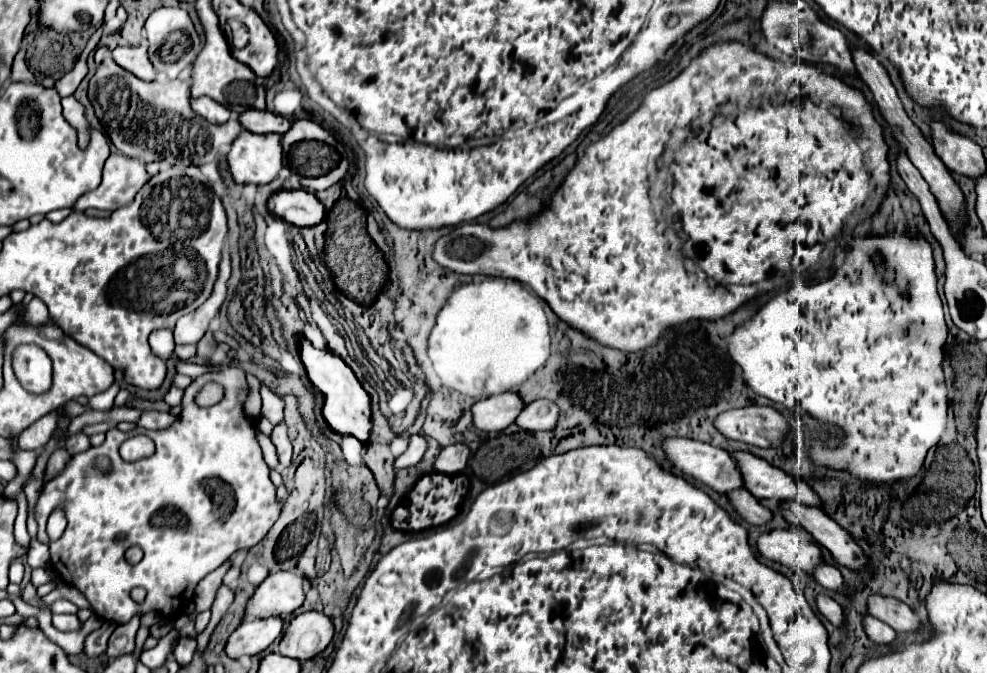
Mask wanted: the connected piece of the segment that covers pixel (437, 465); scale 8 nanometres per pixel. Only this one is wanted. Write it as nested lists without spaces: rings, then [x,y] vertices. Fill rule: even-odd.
[[[456,444],[456,446],[446,446],[440,450],[440,454],[434,460],[434,472],[442,474],[456,474],[464,470],[468,462],[470,450],[466,444]]]

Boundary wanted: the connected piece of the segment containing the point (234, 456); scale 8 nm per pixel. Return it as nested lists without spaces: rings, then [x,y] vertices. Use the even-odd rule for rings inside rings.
[[[226,368],[226,370],[222,370],[222,372],[204,374],[204,376],[196,378],[196,380],[186,388],[186,394],[184,394],[184,398],[182,398],[184,410],[182,410],[182,414],[180,414],[180,420],[174,422],[174,426],[170,426],[168,430],[148,430],[148,432],[146,432],[146,428],[136,428],[136,430],[130,430],[130,432],[122,432],[122,430],[118,430],[118,428],[110,428],[110,430],[106,432],[106,440],[104,440],[100,446],[88,448],[86,452],[80,452],[80,454],[76,454],[74,458],[70,458],[68,464],[64,466],[64,470],[62,470],[56,478],[52,478],[50,482],[44,484],[44,488],[42,488],[42,492],[40,492],[40,498],[38,498],[38,502],[36,502],[38,540],[50,546],[50,566],[58,572],[58,576],[62,576],[62,580],[64,580],[66,584],[76,586],[76,588],[86,596],[86,600],[92,604],[94,612],[96,612],[100,618],[104,618],[104,620],[114,620],[116,624],[126,624],[136,612],[146,614],[146,612],[150,612],[150,610],[162,614],[164,618],[170,618],[170,614],[176,614],[176,612],[184,610],[184,608],[190,604],[190,600],[194,598],[194,588],[196,588],[196,584],[198,584],[206,574],[210,574],[212,570],[216,570],[218,566],[222,566],[236,550],[256,546],[256,544],[268,534],[268,530],[272,528],[272,524],[278,520],[284,502],[278,500],[276,488],[274,488],[274,484],[272,484],[272,480],[270,480],[270,476],[268,476],[268,464],[264,462],[262,450],[260,450],[260,446],[258,446],[258,442],[256,442],[256,436],[254,436],[256,424],[254,424],[254,420],[250,420],[250,418],[244,414],[244,402],[246,402],[246,398],[248,398],[248,384],[246,384],[246,374],[244,374],[240,368]],[[208,382],[220,384],[220,386],[224,388],[224,398],[222,398],[218,404],[214,404],[214,406],[202,408],[202,406],[196,404],[196,394],[198,394],[200,388],[204,388]],[[136,434],[148,434],[148,436],[154,440],[154,444],[156,444],[156,452],[154,452],[150,458],[142,458],[142,460],[136,460],[136,462],[124,462],[124,460],[120,458],[120,454],[118,454],[120,444],[122,444],[124,440],[136,436]],[[98,456],[108,456],[108,458],[110,458],[110,474],[108,474],[108,472],[102,472],[102,470],[96,466],[94,458],[98,458]],[[168,506],[176,508],[176,510],[182,514],[182,522],[180,522],[180,524],[166,524],[166,508],[168,508]],[[56,508],[60,508],[60,510],[64,512],[64,516],[66,516],[66,520],[68,520],[68,526],[66,526],[64,534],[62,534],[56,542],[50,542],[50,540],[48,540],[48,534],[46,534],[46,522],[48,522],[48,516],[52,514],[52,510],[56,510]],[[130,546],[140,546],[140,548],[144,550],[144,558],[142,558],[138,564],[128,564],[126,558],[124,558],[124,552],[126,552]],[[136,586],[142,586],[142,588],[146,590],[146,600],[144,600],[144,604],[136,604],[136,602],[130,598],[130,590],[136,588]]]

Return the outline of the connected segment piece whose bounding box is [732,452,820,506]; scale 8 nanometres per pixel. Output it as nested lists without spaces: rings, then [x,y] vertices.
[[[732,452],[732,458],[742,474],[744,488],[748,488],[758,500],[800,500],[806,506],[820,506],[820,498],[806,482],[770,466],[766,460],[750,452]]]

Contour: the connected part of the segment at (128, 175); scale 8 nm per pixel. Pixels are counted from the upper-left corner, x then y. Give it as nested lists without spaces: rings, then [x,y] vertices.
[[[112,154],[102,172],[102,184],[82,194],[72,210],[116,210],[124,204],[130,204],[134,200],[136,192],[148,182],[148,172],[140,160],[128,158],[124,154]]]

